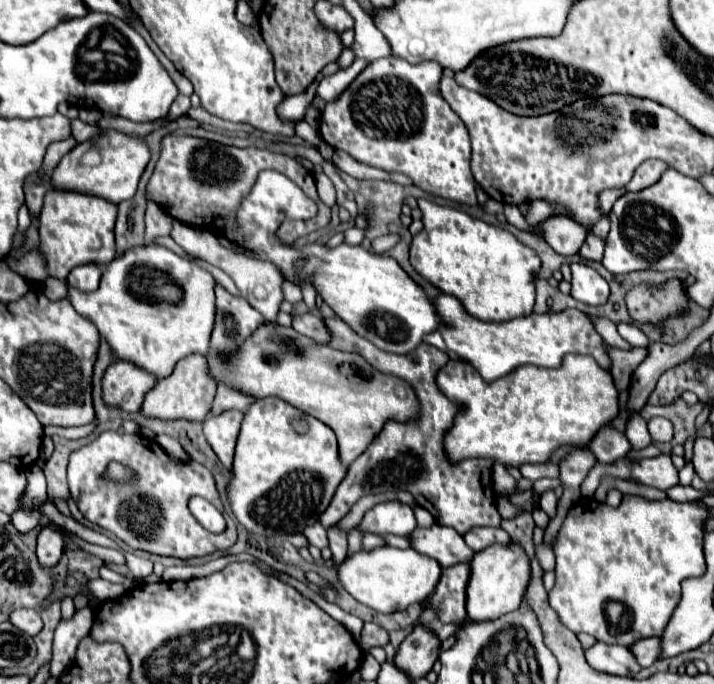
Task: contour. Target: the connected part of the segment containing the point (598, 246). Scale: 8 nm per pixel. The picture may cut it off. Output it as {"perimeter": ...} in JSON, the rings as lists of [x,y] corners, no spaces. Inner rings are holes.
{"perimeter":[[[590,231],[588,239],[584,241],[584,245],[582,245],[582,249],[580,249],[580,255],[582,255],[584,259],[602,261],[602,253],[604,253],[604,239],[598,237],[598,235],[594,235],[594,233]]]}

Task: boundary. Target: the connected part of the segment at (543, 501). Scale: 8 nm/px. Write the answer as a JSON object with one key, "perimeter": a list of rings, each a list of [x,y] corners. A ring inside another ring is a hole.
{"perimeter":[[[548,489],[548,491],[544,491],[544,493],[540,495],[540,509],[544,509],[544,511],[548,513],[548,517],[550,517],[550,519],[554,519],[554,517],[556,517],[558,497],[556,497],[554,493],[550,493],[550,489]]]}

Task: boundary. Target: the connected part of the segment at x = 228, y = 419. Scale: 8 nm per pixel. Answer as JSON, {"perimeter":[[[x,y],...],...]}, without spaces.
{"perimeter":[[[226,411],[218,417],[208,417],[202,423],[206,441],[210,443],[210,447],[214,449],[214,453],[218,455],[218,459],[228,471],[232,469],[234,447],[236,447],[242,417],[244,415],[240,415],[240,411]]]}

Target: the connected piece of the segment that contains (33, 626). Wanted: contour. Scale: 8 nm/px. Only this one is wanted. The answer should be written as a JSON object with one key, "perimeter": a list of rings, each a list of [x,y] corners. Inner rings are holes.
{"perimeter":[[[16,609],[10,613],[10,623],[28,635],[38,635],[42,629],[42,619],[36,609]]]}

